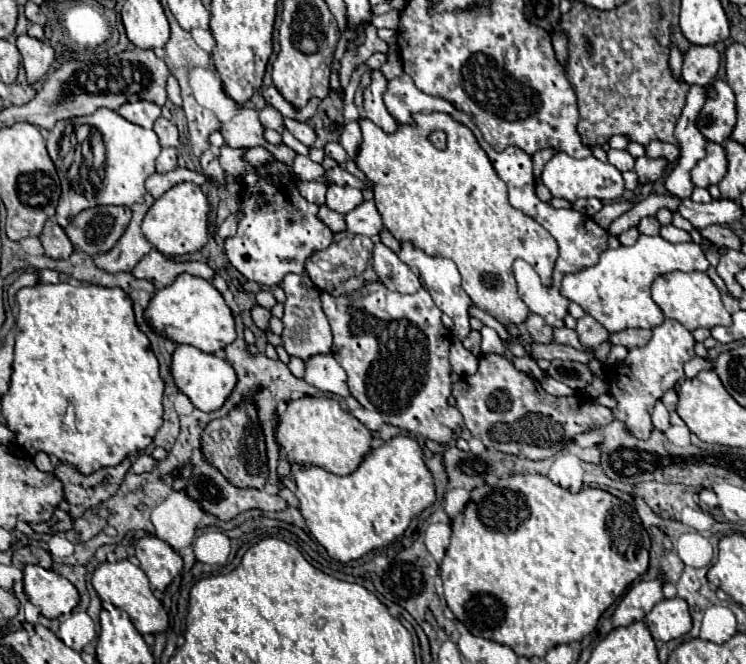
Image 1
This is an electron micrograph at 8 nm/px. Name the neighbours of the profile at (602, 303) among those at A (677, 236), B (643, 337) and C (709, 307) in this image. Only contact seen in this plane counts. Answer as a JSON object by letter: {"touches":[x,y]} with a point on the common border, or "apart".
{"A":{"touches":[673,242]},"B":{"touches":[630,328]},"C":{"touches":[664,274]}}

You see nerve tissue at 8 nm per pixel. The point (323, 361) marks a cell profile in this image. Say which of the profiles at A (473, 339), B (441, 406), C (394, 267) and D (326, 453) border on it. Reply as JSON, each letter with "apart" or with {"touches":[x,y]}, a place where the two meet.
{"A":"apart","B":{"touches":[343,370]},"C":"apart","D":{"touches":[330,394]}}

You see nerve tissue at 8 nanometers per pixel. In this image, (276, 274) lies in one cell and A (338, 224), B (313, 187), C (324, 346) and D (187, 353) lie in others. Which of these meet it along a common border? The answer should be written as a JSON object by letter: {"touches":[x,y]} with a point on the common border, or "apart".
{"A":{"touches":[323,221]},"B":{"touches":[303,195]},"C":{"touches":[291,272]},"D":"apart"}

